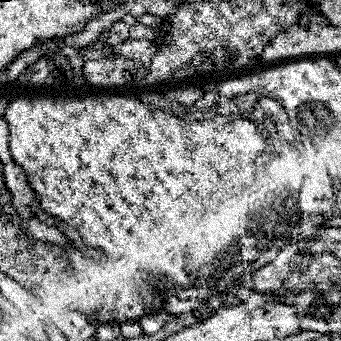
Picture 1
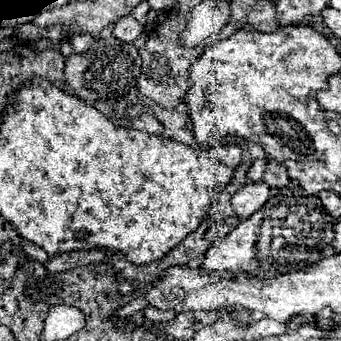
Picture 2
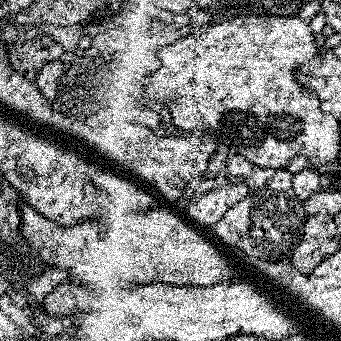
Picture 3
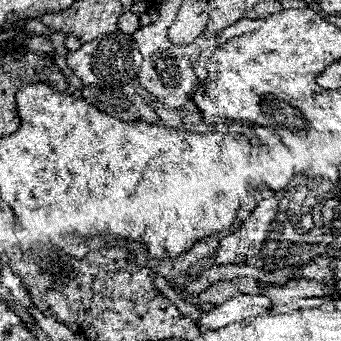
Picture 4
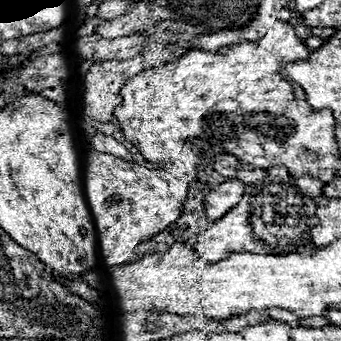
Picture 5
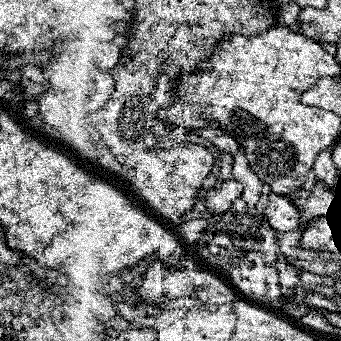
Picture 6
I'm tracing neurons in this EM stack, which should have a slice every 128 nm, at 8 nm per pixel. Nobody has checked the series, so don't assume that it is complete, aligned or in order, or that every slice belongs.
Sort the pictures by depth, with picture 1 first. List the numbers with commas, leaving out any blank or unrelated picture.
1, 6, 4, 2, 5, 3

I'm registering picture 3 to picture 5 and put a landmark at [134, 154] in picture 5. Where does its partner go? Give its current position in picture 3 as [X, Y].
[159, 128]

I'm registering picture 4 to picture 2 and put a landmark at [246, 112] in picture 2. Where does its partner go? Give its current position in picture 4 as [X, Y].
[248, 96]

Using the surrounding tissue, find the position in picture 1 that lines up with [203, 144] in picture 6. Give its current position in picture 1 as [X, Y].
[244, 108]

